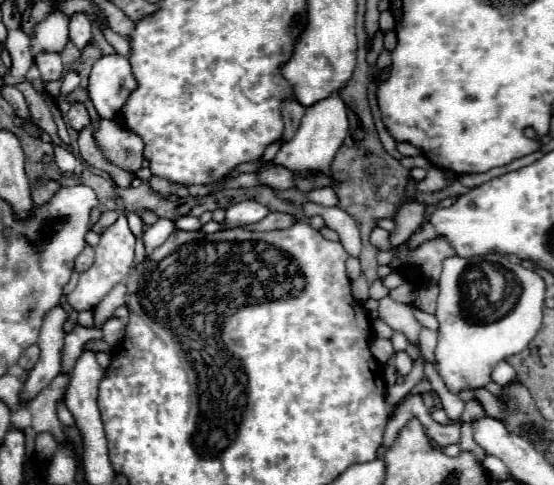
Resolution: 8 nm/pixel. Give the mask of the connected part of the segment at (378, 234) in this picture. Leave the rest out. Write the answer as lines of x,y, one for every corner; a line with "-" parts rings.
375,227
373,233
371,233
371,243
373,243
377,249
391,249
389,231
385,231
385,229
381,229
381,227

